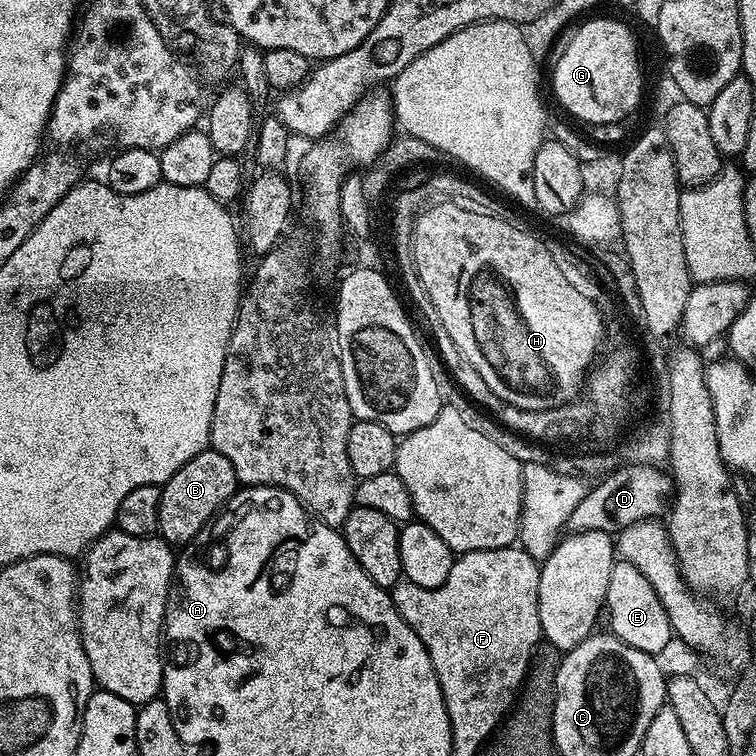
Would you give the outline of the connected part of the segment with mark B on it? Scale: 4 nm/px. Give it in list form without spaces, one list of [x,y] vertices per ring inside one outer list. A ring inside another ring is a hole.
[[[209,446],[194,454],[194,458],[190,458],[190,462],[186,462],[186,466],[178,469],[160,488],[159,535],[173,546],[189,544],[234,495],[237,487],[234,466],[230,466],[230,461],[222,458],[215,448]]]

